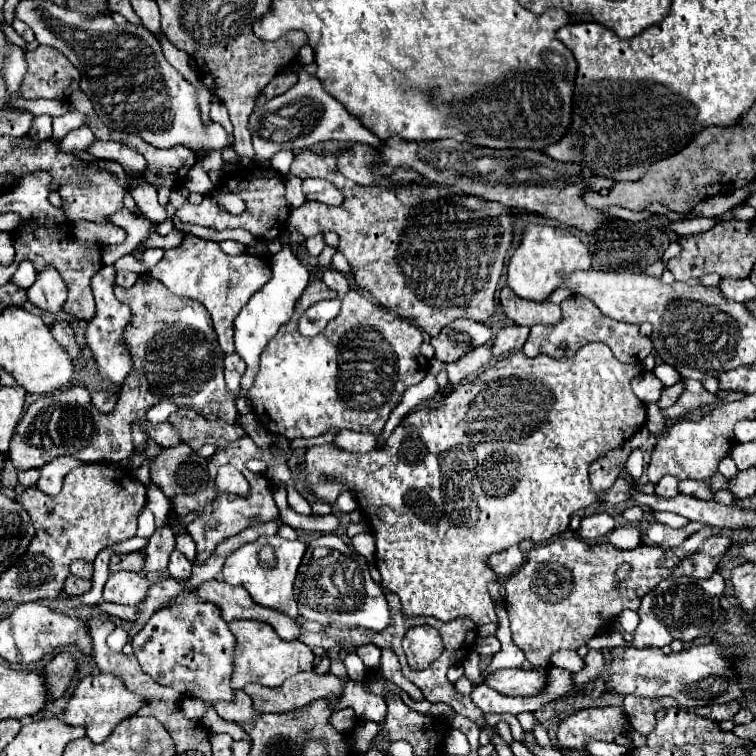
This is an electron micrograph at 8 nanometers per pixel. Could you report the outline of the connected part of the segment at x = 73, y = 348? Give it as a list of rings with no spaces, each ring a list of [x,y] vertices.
[[[54,323],[52,335],[68,351],[68,355],[72,357],[72,361],[80,357],[80,347],[78,347],[78,343],[74,339],[74,333],[72,333],[72,329],[70,329],[68,323]]]

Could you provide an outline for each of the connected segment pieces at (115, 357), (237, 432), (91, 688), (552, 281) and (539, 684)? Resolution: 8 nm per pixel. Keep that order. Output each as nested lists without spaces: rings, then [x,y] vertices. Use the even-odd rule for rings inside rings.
[[[102,267],[94,277],[92,277],[92,291],[96,299],[96,315],[88,323],[86,331],[86,341],[94,353],[94,359],[98,363],[100,375],[112,383],[122,385],[122,381],[128,377],[132,371],[132,359],[128,353],[128,345],[124,343],[124,329],[128,327],[128,321],[132,317],[132,311],[128,305],[120,303],[114,295],[114,279],[116,279],[116,269],[114,267]]]
[[[180,409],[168,417],[168,423],[180,433],[180,439],[188,443],[192,449],[200,449],[202,445],[214,445],[218,449],[246,435],[240,425],[228,425],[220,421],[208,421],[192,409]]]
[[[110,673],[88,675],[76,685],[76,689],[74,689],[66,709],[64,709],[62,721],[66,725],[80,725],[80,727],[84,727],[86,729],[86,737],[92,739],[92,743],[102,743],[114,731],[114,727],[120,721],[124,721],[126,717],[136,713],[142,705],[144,703],[138,699],[138,695],[128,691],[118,677],[112,677]]]
[[[530,223],[530,225],[526,225],[522,241],[510,259],[508,287],[512,287],[512,291],[522,299],[544,301],[562,285],[562,281],[570,273],[574,273],[578,269],[582,269],[582,271],[590,269],[590,253],[578,237],[574,237],[566,229]]]
[[[496,671],[486,679],[486,685],[508,697],[540,695],[548,683],[548,673],[542,671]]]

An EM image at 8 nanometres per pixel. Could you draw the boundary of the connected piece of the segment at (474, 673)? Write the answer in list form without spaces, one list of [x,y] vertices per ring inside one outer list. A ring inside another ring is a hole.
[[[474,650],[463,661],[464,675],[469,679],[473,687],[478,685],[481,675],[479,663],[480,657]]]

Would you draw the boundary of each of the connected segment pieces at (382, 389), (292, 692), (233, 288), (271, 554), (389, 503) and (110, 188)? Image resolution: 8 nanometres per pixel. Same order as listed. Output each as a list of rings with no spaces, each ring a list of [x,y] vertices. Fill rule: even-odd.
[[[312,281],[300,301],[288,325],[282,325],[278,335],[268,343],[260,357],[260,371],[256,375],[254,387],[248,393],[248,399],[254,407],[260,423],[274,435],[284,435],[286,439],[310,439],[326,431],[364,431],[380,433],[392,409],[400,403],[406,387],[420,383],[426,377],[428,359],[420,355],[422,333],[410,321],[392,315],[386,309],[376,307],[362,293],[350,289],[342,297],[340,313],[326,325],[326,329],[316,337],[302,337],[298,331],[298,317],[314,303],[324,299],[336,299],[336,291],[328,289],[324,281]]]
[[[312,671],[298,673],[286,679],[280,687],[264,687],[258,683],[248,683],[244,693],[252,697],[254,709],[258,713],[288,713],[302,709],[318,699],[342,697],[346,681],[336,675],[314,675]]]
[[[186,235],[186,239],[178,247],[168,249],[162,261],[150,267],[148,273],[162,281],[170,293],[200,301],[208,309],[212,317],[212,327],[218,335],[218,343],[224,353],[234,353],[232,321],[236,319],[236,313],[240,313],[240,309],[250,301],[250,297],[272,279],[268,261],[250,253],[240,253],[234,257],[226,255],[216,241],[200,239],[196,235]]]
[[[280,535],[258,537],[254,543],[240,547],[226,559],[222,575],[224,575],[226,583],[244,587],[258,605],[272,607],[288,617],[298,617],[293,589],[298,565],[302,561],[304,551],[306,551],[306,545],[302,541],[288,541]]]
[[[590,343],[584,345],[584,349],[580,349],[574,357],[564,357],[564,359],[550,359],[546,355],[538,355],[534,359],[526,357],[522,351],[510,353],[504,359],[498,359],[498,363],[494,363],[492,367],[484,369],[480,375],[476,375],[472,381],[466,381],[462,385],[458,385],[452,393],[448,393],[446,397],[442,397],[434,407],[424,407],[420,411],[412,411],[408,413],[402,423],[392,431],[388,443],[384,449],[380,451],[370,451],[370,453],[362,453],[362,455],[354,455],[354,453],[346,453],[336,449],[334,445],[318,445],[312,447],[306,453],[302,471],[308,479],[308,483],[314,489],[314,495],[334,503],[336,497],[344,491],[344,479],[346,485],[354,491],[356,501],[360,503],[362,515],[364,519],[372,525],[374,537],[376,537],[376,567],[382,575],[382,587],[396,593],[402,601],[402,613],[404,617],[412,619],[412,617],[436,617],[440,621],[452,621],[456,617],[468,617],[472,621],[476,621],[476,625],[486,625],[486,623],[498,623],[496,611],[494,611],[494,603],[486,591],[488,581],[498,581],[500,577],[486,565],[488,557],[496,551],[504,551],[512,545],[520,545],[522,541],[532,541],[536,545],[548,541],[550,537],[564,533],[568,527],[568,519],[574,511],[578,509],[586,509],[592,503],[610,503],[610,505],[620,505],[624,501],[632,497],[634,491],[638,493],[654,494],[656,485],[653,483],[641,484],[636,482],[631,484],[621,478],[618,478],[613,486],[604,491],[604,493],[594,493],[588,481],[588,467],[594,459],[598,459],[600,455],[604,455],[606,451],[612,451],[620,445],[624,445],[646,421],[646,405],[632,393],[630,381],[642,373],[642,365],[640,363],[620,363],[608,345],[604,343]],[[320,473],[328,475],[330,479],[320,479]]]
[[[84,169],[88,185],[64,185],[60,197],[64,201],[62,211],[70,221],[94,221],[106,223],[106,217],[122,209],[122,197],[126,191],[106,171]]]

